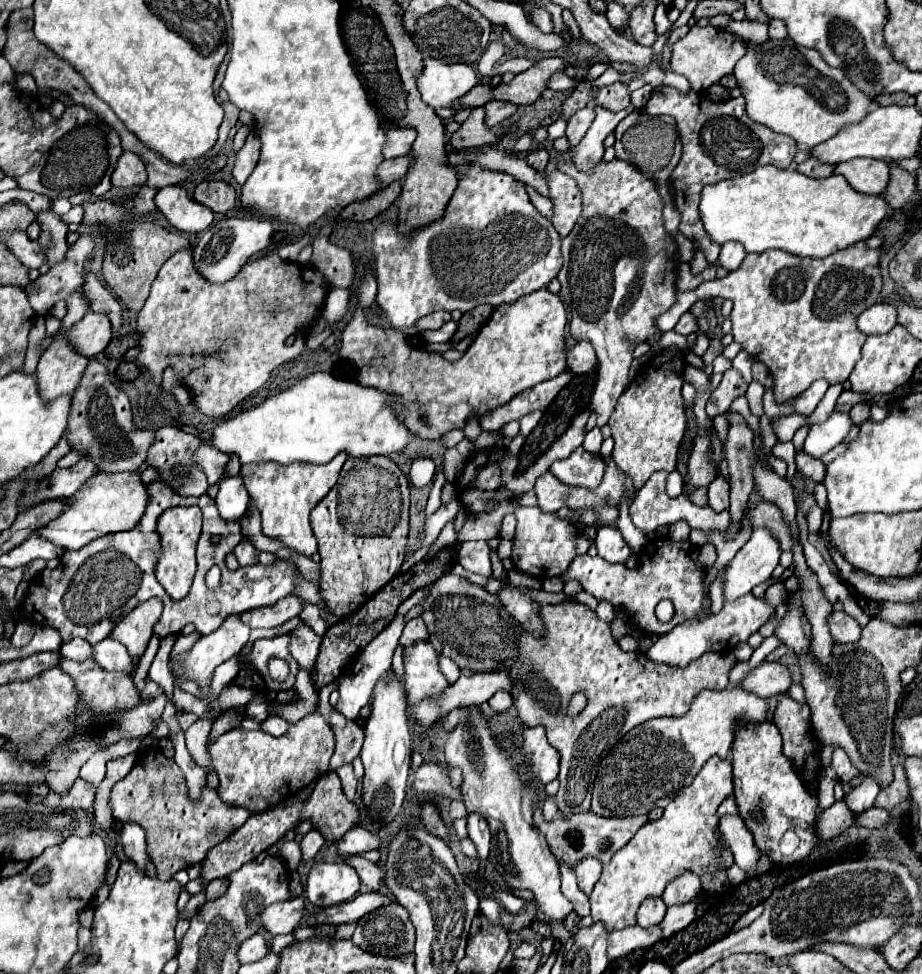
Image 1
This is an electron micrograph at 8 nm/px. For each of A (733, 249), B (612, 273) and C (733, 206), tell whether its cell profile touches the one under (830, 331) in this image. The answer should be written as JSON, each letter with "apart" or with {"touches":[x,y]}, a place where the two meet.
{"A":{"touches":[739,265]},"B":{"touches":[663,313]},"C":{"touches":[804,257]}}

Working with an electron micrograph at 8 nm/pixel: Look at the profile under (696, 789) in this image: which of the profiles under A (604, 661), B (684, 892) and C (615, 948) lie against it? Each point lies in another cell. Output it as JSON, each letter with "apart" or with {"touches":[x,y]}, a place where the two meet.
{"A":"apart","B":{"touches":[677,877]},"C":{"touches":[622,927]}}

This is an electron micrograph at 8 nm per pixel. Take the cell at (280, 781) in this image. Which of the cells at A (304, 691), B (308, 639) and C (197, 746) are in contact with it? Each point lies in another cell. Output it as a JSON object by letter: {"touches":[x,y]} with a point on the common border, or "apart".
{"A":{"touches":[303,717]},"B":"apart","C":{"touches":[210,756]}}

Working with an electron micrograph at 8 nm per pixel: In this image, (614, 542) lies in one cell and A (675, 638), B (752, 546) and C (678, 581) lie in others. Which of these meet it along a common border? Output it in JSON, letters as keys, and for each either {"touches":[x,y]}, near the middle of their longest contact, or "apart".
{"A":"apart","B":"apart","C":{"touches":[609,561]}}

